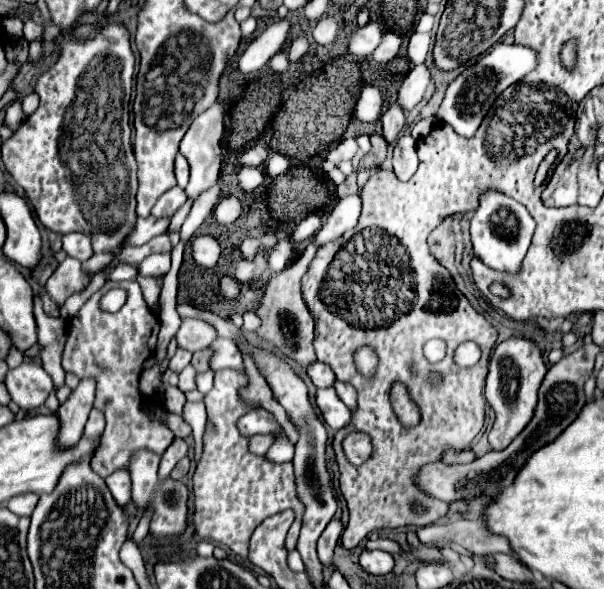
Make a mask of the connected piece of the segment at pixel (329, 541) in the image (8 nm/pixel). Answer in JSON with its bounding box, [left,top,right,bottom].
[318,518,342,566]

